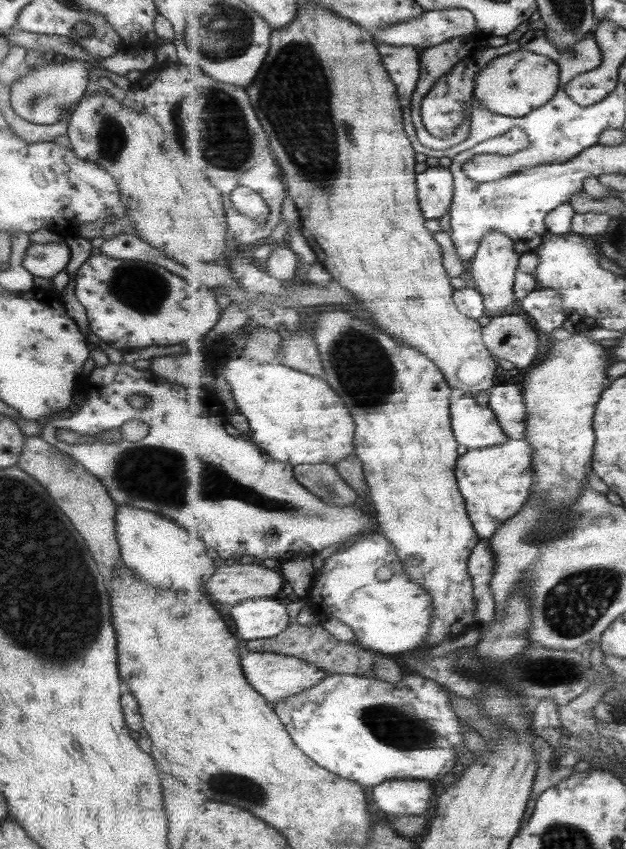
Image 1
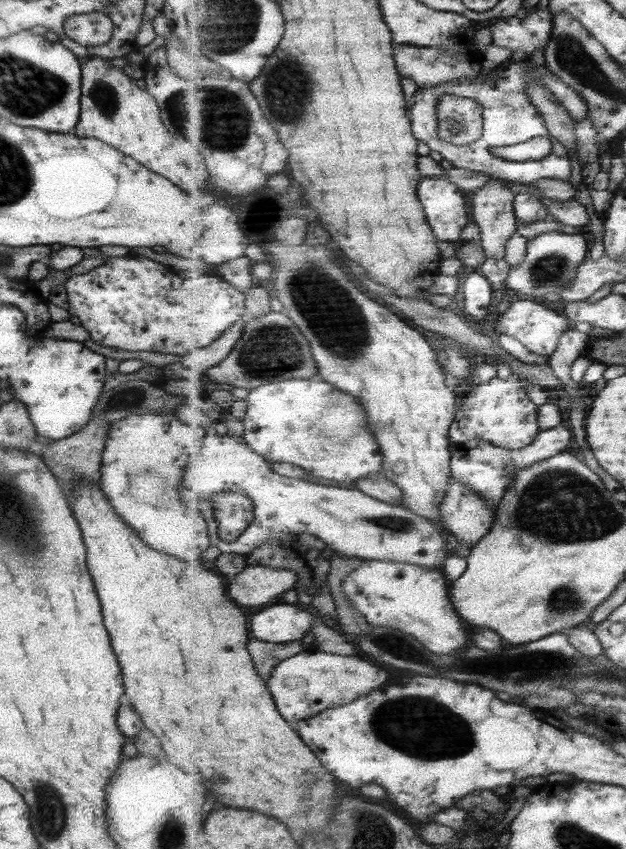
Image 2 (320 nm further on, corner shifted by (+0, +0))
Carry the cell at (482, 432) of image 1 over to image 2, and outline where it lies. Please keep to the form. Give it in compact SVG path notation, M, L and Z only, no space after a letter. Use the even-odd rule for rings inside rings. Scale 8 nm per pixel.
M511 375L505 380L495 377L473 387L461 401L459 412L450 428L450 440L453 444L487 440L491 444L513 449L533 444L541 430L538 405L526 391L529 385L529 379Z

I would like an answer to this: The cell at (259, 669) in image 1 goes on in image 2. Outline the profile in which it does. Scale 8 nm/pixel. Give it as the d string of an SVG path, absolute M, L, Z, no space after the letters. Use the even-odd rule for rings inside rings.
M307 649L275 667L267 680L279 712L296 730L298 722L315 716L324 710L353 703L354 700L371 694L389 680L389 668L381 668L381 662L365 656L329 654L317 649Z

